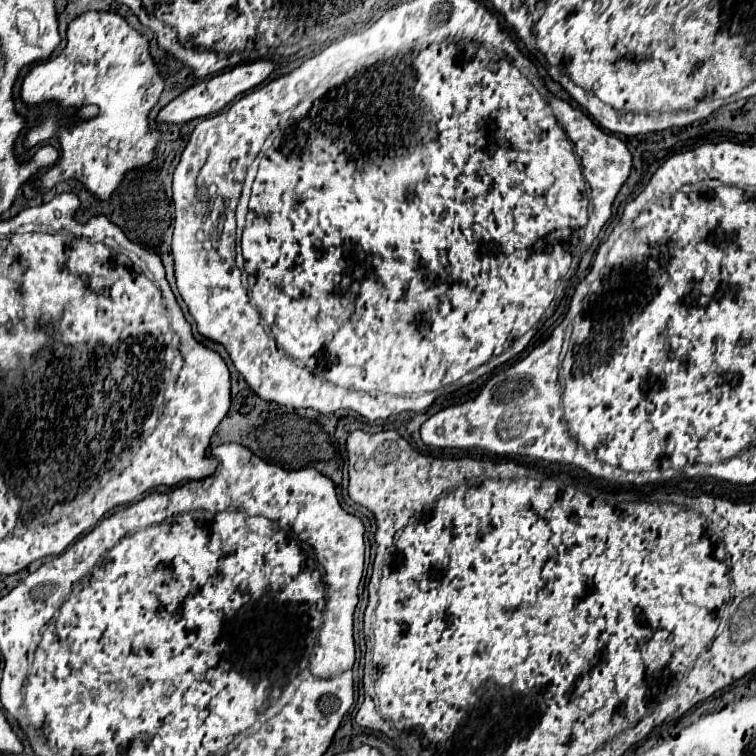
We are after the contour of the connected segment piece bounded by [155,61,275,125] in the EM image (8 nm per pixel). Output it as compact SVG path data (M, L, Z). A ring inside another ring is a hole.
M253 61L253 63L241 63L229 71L223 71L223 73L217 73L213 75L211 79L205 79L193 87L189 87L187 91L183 91L179 97L175 97L171 103L167 103L159 115L155 117L155 123L157 125L183 125L187 121L193 121L197 117L209 117L209 115L215 115L219 113L227 103L231 103L237 95L257 87L259 83L263 83L271 71L275 69L275 65L271 61Z

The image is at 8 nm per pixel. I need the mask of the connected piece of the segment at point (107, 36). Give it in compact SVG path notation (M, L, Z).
M87 11L69 23L67 47L59 55L35 65L29 71L29 75L23 79L21 99L29 105L39 105L43 101L59 101L63 107L73 107L73 109L79 109L87 103L99 107L99 115L93 117L91 121L65 123L65 127L61 127L59 117L49 113L43 117L39 125L29 129L25 137L27 147L45 143L55 137L59 139L63 151L59 161L51 169L47 169L47 173L41 177L43 189L51 189L55 183L73 177L79 179L95 197L109 199L129 169L143 167L153 159L153 151L157 147L161 133L149 127L147 115L163 91L163 79L151 57L137 57L137 55L149 55L149 41L141 33L131 29L121 15L110 11Z

